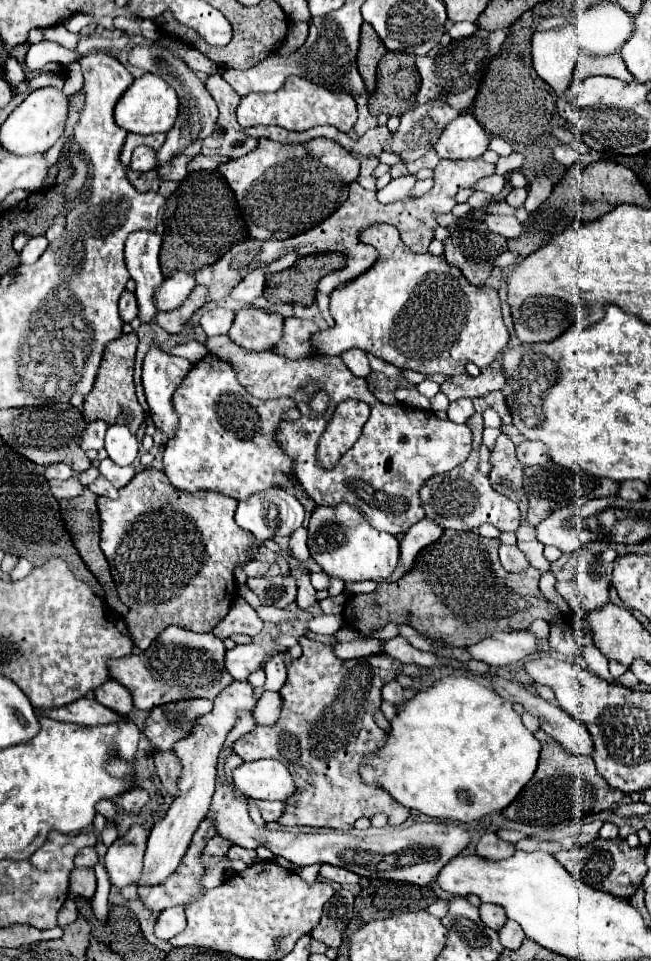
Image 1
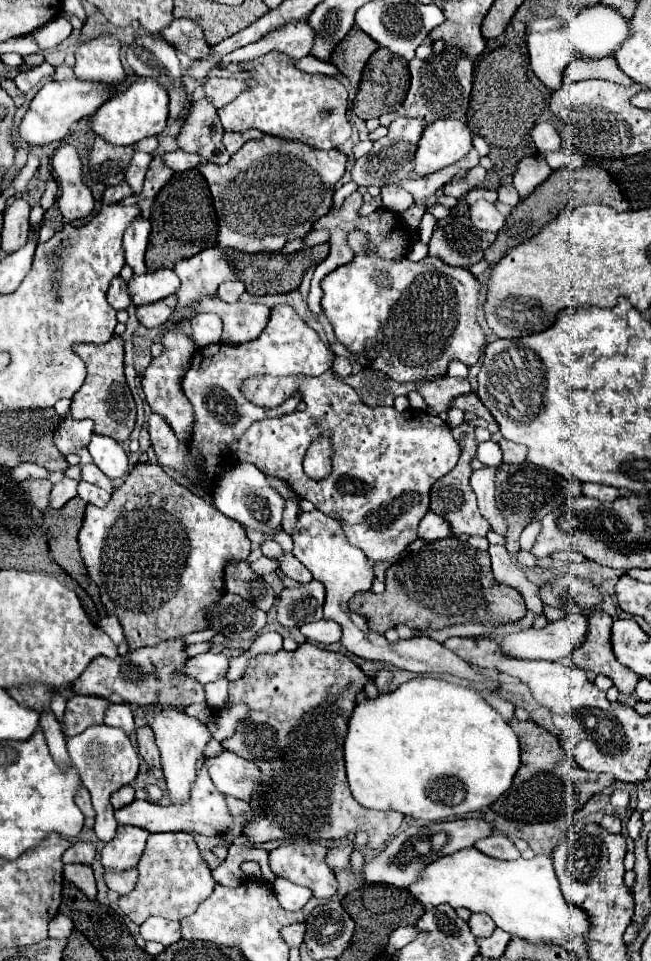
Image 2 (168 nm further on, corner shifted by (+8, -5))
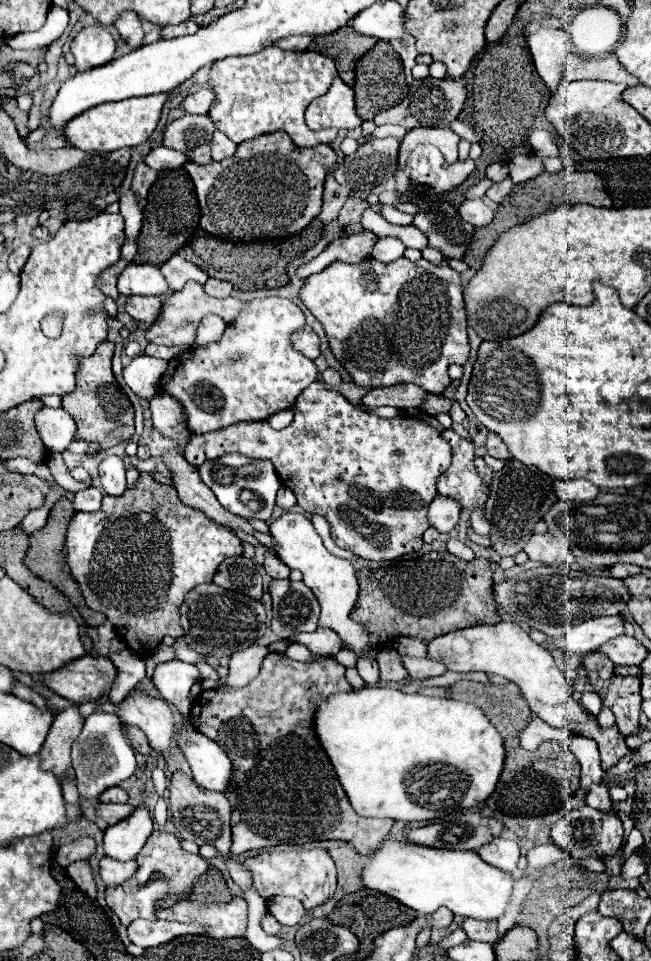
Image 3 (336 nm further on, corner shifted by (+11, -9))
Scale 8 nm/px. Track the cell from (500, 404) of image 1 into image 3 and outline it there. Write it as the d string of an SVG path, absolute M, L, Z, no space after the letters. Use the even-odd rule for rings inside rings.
M428 395L420 407L420 411L428 413L428 415L438 415L438 413L448 413L450 411L450 401L446 397L436 397L436 395Z

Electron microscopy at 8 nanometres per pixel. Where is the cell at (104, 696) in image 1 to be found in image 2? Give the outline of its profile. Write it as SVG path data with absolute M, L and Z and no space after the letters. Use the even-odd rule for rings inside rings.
M75 695L67 701L65 709L65 727L67 735L79 735L87 727L99 725L105 719L105 711L111 703L95 695Z

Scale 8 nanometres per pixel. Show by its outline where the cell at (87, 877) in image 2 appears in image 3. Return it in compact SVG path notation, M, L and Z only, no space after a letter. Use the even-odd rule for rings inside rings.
M76 861L72 865L66 867L68 875L72 877L72 881L88 895L88 897L96 897L96 883L94 883L94 875L92 875L92 867L88 861Z

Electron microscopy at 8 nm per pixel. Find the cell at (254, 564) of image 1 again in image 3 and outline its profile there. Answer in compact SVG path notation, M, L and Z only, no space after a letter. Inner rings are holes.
M268 553L266 561L264 561L264 569L272 579L288 579L288 575L290 575L290 569L282 561L278 561L274 553Z

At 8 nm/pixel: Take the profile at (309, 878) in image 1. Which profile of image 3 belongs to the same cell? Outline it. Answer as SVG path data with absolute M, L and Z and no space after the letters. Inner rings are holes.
M272 897L266 901L268 911L282 923L282 925L298 925L302 921L302 917L306 915L304 905L298 899L292 897Z

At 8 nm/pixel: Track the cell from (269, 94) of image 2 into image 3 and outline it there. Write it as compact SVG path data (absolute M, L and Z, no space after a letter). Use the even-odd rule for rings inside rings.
M266 47L256 55L228 57L228 59L216 61L210 69L208 81L214 89L216 99L212 101L208 115L214 121L216 129L220 129L234 143L242 143L270 131L286 131L298 147L316 147L320 143L332 143L338 136L338 130L329 128L325 131L312 131L304 121L304 111L314 99L322 97L330 89L332 79L336 75L338 71L334 61L316 51L284 51L280 47Z

